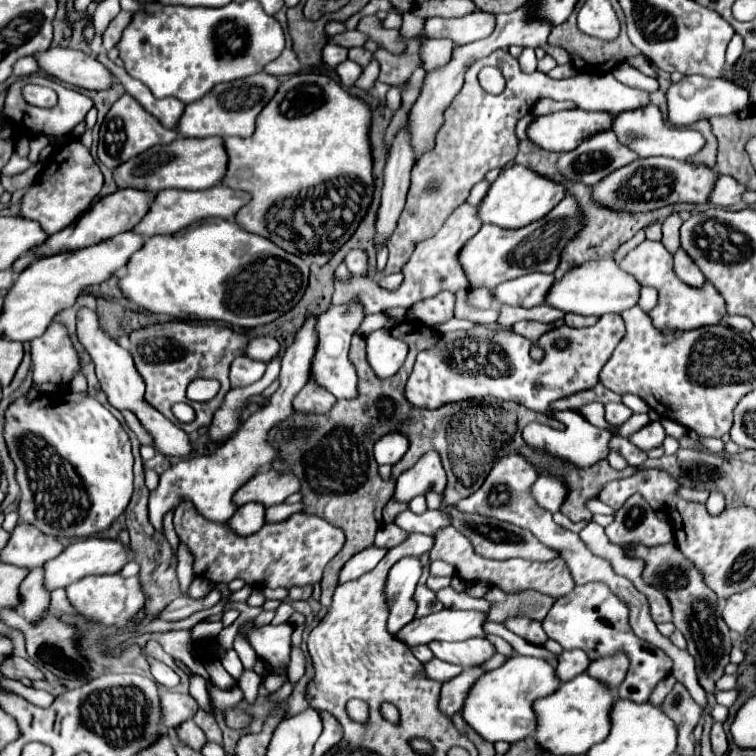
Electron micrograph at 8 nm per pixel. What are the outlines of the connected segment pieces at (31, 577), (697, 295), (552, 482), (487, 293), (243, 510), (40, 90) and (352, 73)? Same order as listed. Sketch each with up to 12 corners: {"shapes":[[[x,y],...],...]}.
{"shapes":[[[43,569],[21,583],[17,609],[29,623],[49,613],[51,593],[43,587]],[[657,241],[631,249],[619,267],[659,291],[657,329],[717,325],[725,301],[711,283],[695,289],[673,271]],[[541,473],[531,489],[535,501],[559,511],[567,485]],[[491,289],[470,290],[467,302],[489,309],[494,300]],[[245,503],[229,519],[235,533],[265,525],[265,505]],[[25,85],[21,95],[29,105],[53,107],[55,91],[41,85]],[[347,59],[335,71],[345,87],[353,87],[363,67]]]}

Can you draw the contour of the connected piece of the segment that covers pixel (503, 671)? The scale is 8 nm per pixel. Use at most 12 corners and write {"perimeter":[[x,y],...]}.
{"perimeter":[[513,655],[463,705],[491,743],[535,731],[533,701],[559,689],[551,663]]}

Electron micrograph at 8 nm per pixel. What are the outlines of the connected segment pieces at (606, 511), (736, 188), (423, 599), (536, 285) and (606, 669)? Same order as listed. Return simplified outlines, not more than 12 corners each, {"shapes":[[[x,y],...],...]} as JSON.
{"shapes":[[[598,498],[587,502],[592,514],[614,515],[615,510]],[[721,175],[709,197],[713,205],[727,207],[741,201],[745,185]],[[427,585],[415,589],[415,619],[441,611],[443,603]],[[527,273],[497,285],[495,299],[515,307],[543,305],[553,275]],[[627,655],[593,661],[587,673],[617,689],[627,673]]]}

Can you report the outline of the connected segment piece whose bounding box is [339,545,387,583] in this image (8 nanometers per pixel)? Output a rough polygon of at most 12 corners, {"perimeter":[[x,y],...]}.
{"perimeter":[[371,545],[351,557],[339,581],[351,581],[371,571],[387,549]]}

